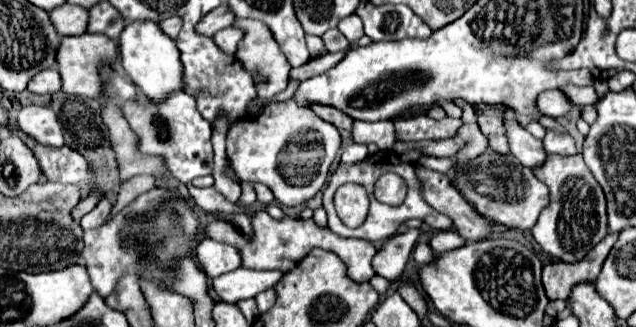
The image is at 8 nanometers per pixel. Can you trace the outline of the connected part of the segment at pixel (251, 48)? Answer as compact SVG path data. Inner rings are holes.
M236 19L234 27L244 31L244 37L236 49L236 57L240 57L240 61L252 69L252 73L260 73L260 77L264 77L264 81L256 87L258 97L270 99L284 91L292 67L284 59L270 29L256 19Z

